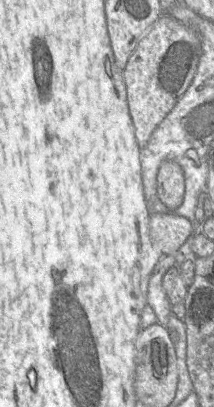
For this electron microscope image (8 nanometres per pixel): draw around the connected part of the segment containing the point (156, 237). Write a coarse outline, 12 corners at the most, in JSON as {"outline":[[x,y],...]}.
{"outline":[[153,213],[149,235],[173,254],[198,226],[176,214]]}

